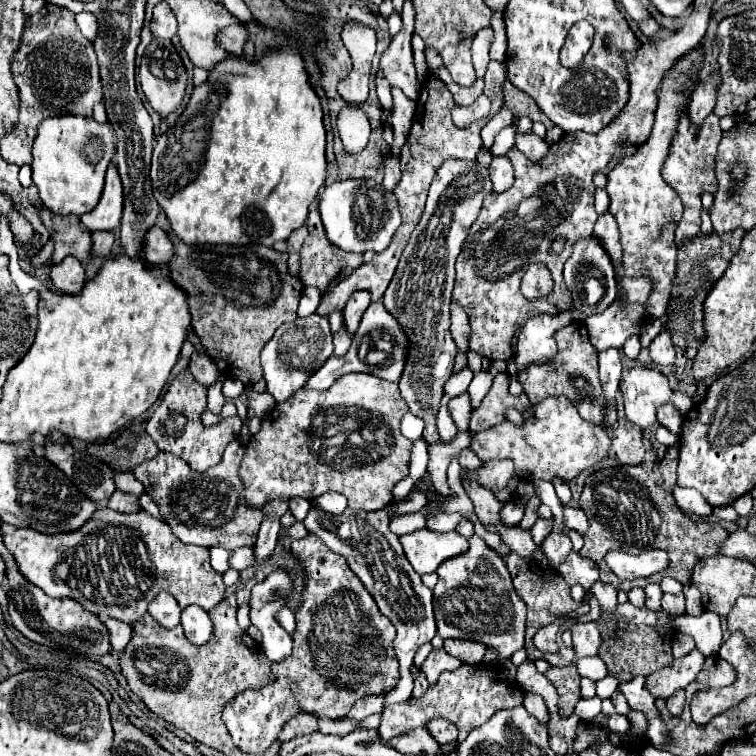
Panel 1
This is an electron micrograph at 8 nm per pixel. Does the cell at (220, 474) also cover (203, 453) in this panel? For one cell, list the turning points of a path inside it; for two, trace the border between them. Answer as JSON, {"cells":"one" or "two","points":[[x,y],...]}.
{"cells":"two","points":[[160,450],[180,457],[192,470],[203,472],[217,465],[221,461],[227,445],[231,441],[238,440]]}

